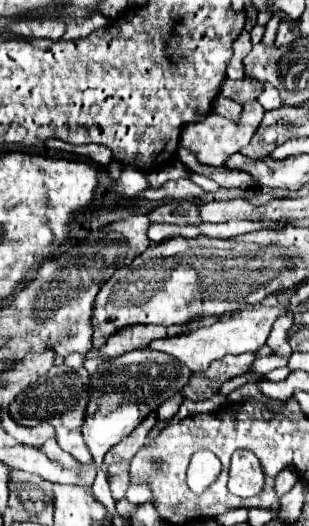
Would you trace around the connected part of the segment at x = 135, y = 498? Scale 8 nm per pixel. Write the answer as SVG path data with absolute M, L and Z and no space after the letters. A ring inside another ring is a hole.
M132 483L130 489L132 489L132 503L136 503L136 505L154 503L154 495L152 495L148 483Z

